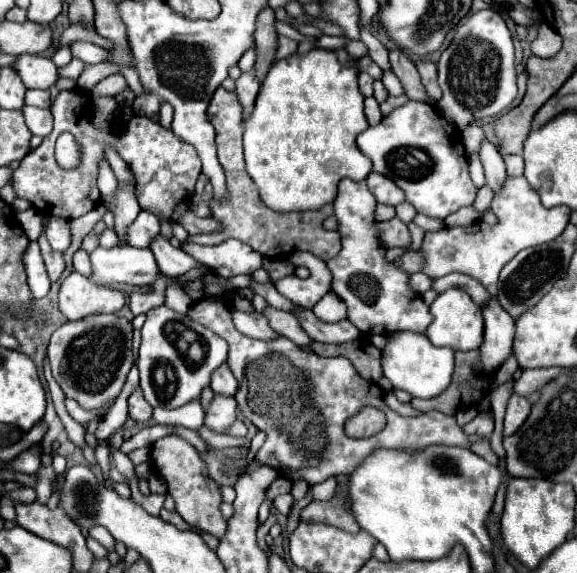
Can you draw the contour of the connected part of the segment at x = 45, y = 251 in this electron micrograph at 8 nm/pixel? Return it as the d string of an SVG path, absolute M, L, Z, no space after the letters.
M45 231L39 235L37 243L39 243L39 247L41 247L41 255L43 255L45 267L47 267L47 271L49 271L49 279L51 279L51 283L55 283L55 281L61 277L63 269L65 269L63 253L57 253L57 251L53 251L53 249L49 247L49 241L47 241L47 237L45 237Z

